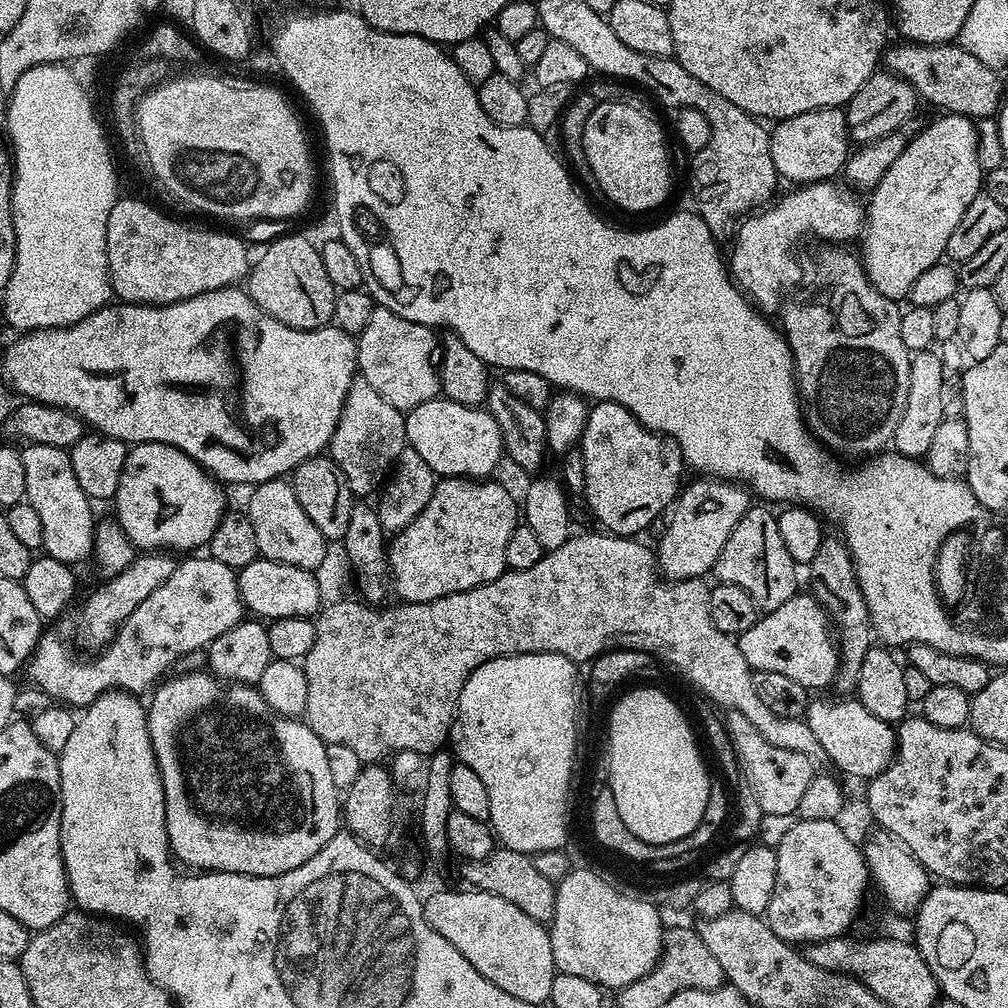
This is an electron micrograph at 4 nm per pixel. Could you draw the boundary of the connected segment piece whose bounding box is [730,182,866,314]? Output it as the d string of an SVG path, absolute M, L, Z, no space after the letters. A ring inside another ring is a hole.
M821 182L793 187L793 192L781 195L771 206L749 215L735 229L732 260L730 256L732 279L761 312L775 313L782 304L780 292L791 293L801 283L802 268L800 272L796 251L807 236L817 236L820 242L848 242L844 240L852 240L855 236L857 239L861 235L866 219L865 205L856 201L855 191L837 184Z

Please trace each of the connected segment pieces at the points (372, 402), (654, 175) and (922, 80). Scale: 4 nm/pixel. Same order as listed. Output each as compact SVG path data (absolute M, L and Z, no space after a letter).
M363 378L353 380L338 418L338 426L332 435L326 452L332 461L342 470L350 486L353 497L368 498L387 481L396 459L408 444L408 435L404 425L405 413L399 412L370 382Z
M608 100L597 103L594 114L590 114L590 119L586 122L586 130L582 134L584 143L584 153L588 163L588 171L591 172L595 187L600 187L604 191L604 196L612 204L617 204L620 208L625 208L628 212L648 212L651 208L656 208L668 196L668 191L672 188L672 164L668 161L668 148L664 145L664 132L643 112L640 108L635 108L632 104L623 104L620 100Z
M900 42L897 48L889 47L882 57L882 64L887 71L895 72L910 86L914 86L917 97L934 107L940 108L941 113L953 116L971 116L977 121L984 122L995 117L999 113L1001 104L1005 103L1004 84L1000 81L1001 73L995 68L983 65L974 58L973 54L967 52L959 43L949 42L947 44L914 44L911 42Z

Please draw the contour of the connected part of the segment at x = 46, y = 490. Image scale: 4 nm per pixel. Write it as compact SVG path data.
M24 444L22 448L22 467L26 470L26 502L34 506L34 511L42 521L43 551L50 558L69 566L77 566L84 559L93 555L95 528L97 521L92 518L93 501L78 486L78 478L74 478L74 470L70 466L70 458L65 449L58 446L42 446L41 444Z

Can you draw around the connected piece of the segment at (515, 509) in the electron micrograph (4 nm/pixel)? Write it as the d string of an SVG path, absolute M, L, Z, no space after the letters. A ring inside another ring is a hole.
M446 476L436 481L436 489L426 502L426 510L410 522L401 532L395 533L388 544L388 571L394 581L394 592L406 604L425 604L434 598L477 588L494 582L508 568L506 546L522 516L522 508L508 488L495 484L492 478Z

